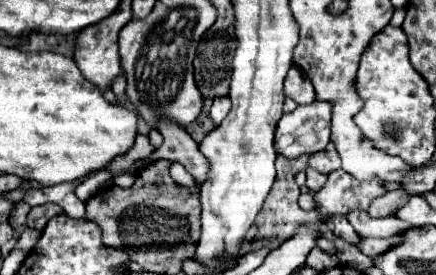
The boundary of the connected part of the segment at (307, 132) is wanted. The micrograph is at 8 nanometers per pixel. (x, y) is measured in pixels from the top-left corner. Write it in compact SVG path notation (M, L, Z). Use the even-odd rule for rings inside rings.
M313 101L309 105L299 105L291 113L283 113L275 129L275 151L283 157L299 157L303 153L323 151L330 142L332 105L323 101Z

